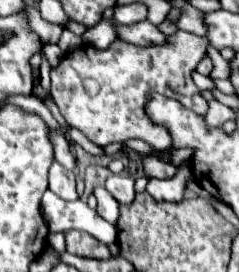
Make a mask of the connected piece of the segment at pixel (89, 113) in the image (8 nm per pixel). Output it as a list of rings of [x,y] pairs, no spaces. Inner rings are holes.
[[[178,30],[168,38],[164,46],[134,48],[132,44],[112,42],[106,50],[96,50],[92,46],[80,46],[76,52],[66,54],[56,68],[52,68],[52,98],[60,108],[60,114],[70,126],[82,130],[88,140],[98,146],[128,142],[132,138],[144,140],[156,150],[170,146],[170,136],[166,128],[156,126],[144,114],[144,104],[150,92],[160,92],[174,98],[198,114],[206,114],[204,106],[194,106],[194,96],[200,92],[192,82],[192,70],[204,58],[206,36],[196,36]]]

